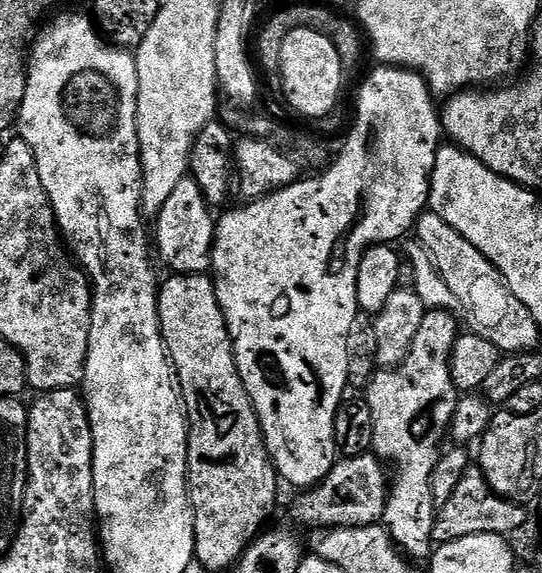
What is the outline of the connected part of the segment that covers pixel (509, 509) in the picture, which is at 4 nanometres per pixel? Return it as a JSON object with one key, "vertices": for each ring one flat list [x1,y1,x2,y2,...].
{"vertices":[[470,466,463,474,459,486,455,486,455,494,451,494,451,498,447,498,447,502,440,505,437,524,433,528,434,541,437,544,446,544,447,542,455,542,459,538,471,538,471,534,499,534,506,538,512,537,512,532,519,531,525,524,525,512,521,507,520,503,496,496,480,467]]}

